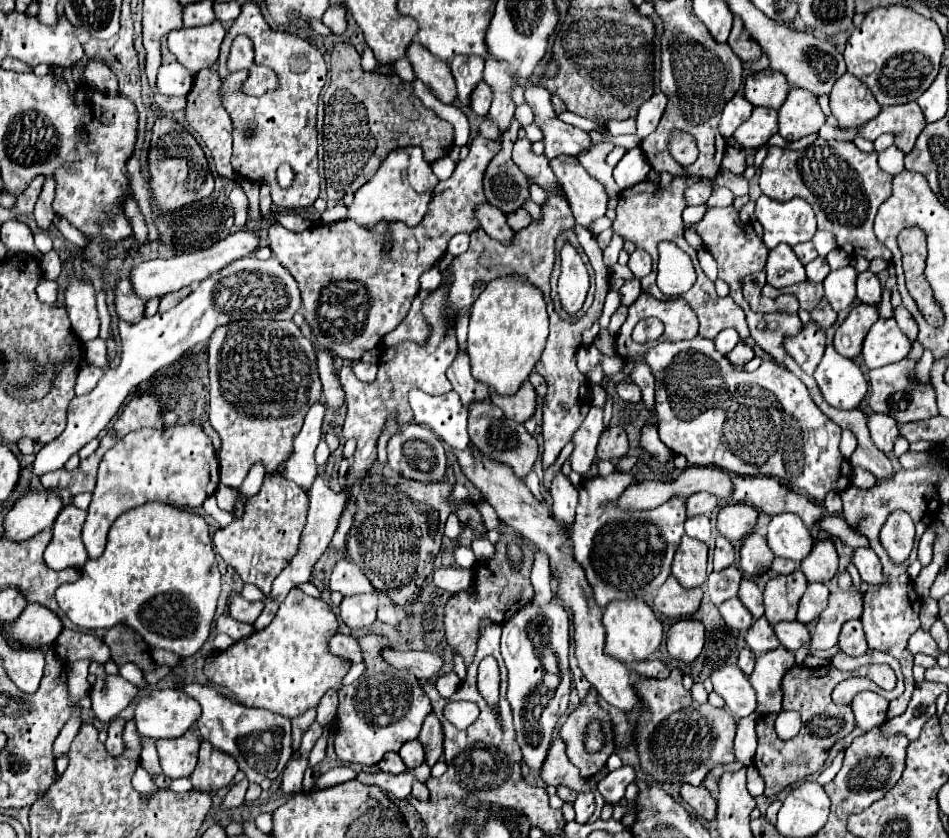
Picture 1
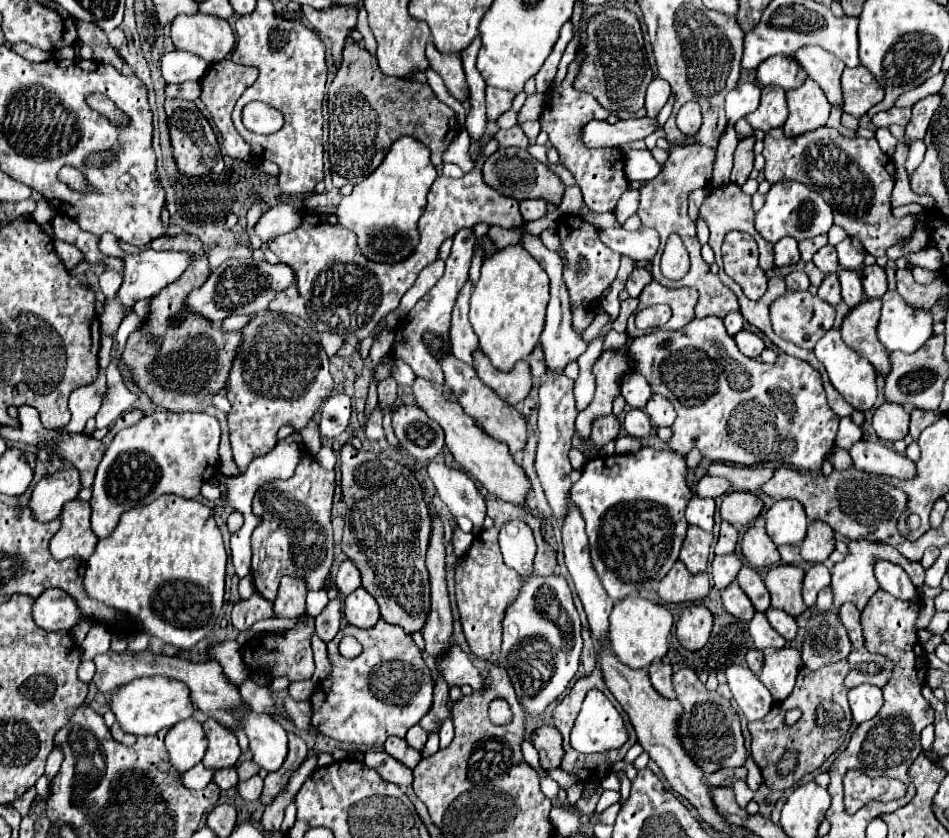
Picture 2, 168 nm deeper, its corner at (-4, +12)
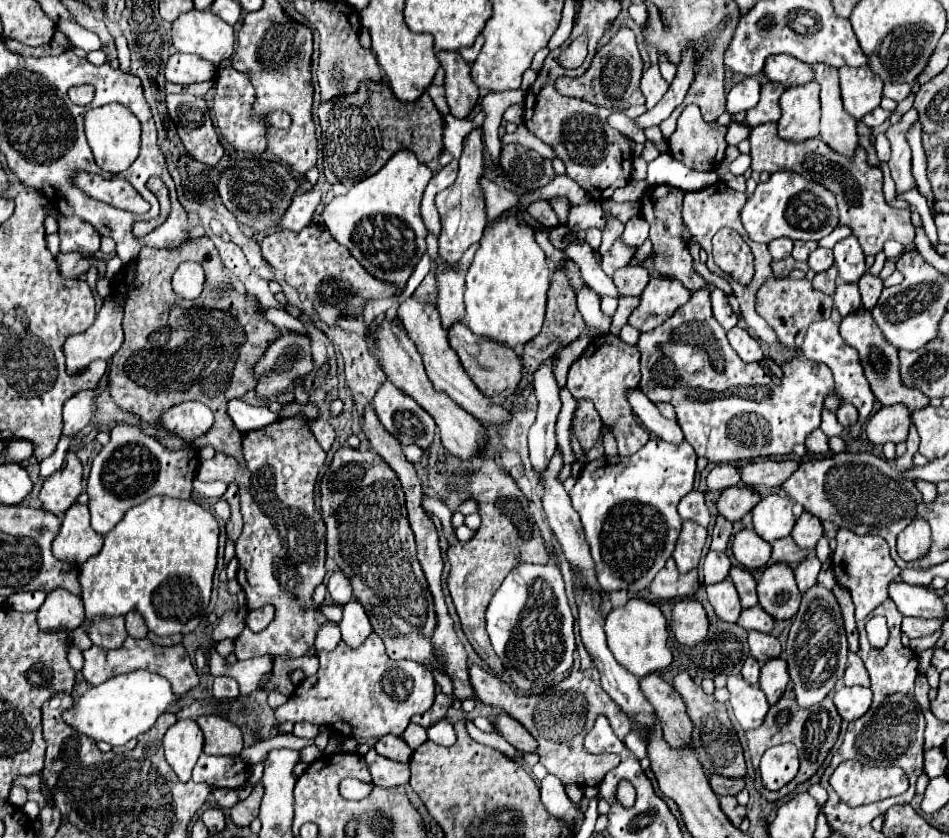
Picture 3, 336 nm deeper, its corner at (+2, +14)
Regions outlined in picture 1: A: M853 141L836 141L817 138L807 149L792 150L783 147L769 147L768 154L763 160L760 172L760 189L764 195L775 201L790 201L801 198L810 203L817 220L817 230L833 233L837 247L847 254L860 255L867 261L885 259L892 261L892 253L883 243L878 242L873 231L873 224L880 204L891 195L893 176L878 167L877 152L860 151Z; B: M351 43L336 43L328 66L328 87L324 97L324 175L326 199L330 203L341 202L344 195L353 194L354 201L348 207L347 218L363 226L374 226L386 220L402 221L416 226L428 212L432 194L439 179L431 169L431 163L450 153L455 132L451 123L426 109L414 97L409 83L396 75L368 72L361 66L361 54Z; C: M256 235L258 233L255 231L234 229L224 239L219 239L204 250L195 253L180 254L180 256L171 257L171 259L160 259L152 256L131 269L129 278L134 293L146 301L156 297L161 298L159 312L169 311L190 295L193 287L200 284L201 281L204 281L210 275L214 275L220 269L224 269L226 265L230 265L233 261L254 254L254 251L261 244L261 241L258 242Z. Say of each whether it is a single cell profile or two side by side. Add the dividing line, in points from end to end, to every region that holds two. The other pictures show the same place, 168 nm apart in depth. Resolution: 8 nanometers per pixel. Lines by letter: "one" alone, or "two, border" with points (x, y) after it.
A: one
B: two, border (430, 164), (417, 145), (399, 146), (352, 193)
C: two, border (192, 287), (188, 285), (178, 290), (167, 292), (160, 297)

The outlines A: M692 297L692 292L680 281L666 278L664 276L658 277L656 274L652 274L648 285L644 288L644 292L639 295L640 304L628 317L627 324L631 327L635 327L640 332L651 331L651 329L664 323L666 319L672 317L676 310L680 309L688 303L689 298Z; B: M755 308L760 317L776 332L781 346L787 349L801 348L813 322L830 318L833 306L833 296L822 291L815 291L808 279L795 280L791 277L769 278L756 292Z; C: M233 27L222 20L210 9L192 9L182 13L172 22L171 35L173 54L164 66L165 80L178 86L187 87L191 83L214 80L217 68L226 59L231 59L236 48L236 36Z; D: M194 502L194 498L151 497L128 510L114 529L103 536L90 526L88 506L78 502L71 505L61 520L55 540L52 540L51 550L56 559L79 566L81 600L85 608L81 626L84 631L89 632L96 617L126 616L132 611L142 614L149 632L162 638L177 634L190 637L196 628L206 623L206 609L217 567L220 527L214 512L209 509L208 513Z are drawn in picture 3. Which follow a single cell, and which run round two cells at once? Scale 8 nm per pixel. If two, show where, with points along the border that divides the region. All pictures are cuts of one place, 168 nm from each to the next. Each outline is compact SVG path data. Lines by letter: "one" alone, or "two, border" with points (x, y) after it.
A: one
B: one
C: two, border (174, 51), (201, 56), (217, 67)
D: two, border (103, 536), (99, 551), (79, 566)

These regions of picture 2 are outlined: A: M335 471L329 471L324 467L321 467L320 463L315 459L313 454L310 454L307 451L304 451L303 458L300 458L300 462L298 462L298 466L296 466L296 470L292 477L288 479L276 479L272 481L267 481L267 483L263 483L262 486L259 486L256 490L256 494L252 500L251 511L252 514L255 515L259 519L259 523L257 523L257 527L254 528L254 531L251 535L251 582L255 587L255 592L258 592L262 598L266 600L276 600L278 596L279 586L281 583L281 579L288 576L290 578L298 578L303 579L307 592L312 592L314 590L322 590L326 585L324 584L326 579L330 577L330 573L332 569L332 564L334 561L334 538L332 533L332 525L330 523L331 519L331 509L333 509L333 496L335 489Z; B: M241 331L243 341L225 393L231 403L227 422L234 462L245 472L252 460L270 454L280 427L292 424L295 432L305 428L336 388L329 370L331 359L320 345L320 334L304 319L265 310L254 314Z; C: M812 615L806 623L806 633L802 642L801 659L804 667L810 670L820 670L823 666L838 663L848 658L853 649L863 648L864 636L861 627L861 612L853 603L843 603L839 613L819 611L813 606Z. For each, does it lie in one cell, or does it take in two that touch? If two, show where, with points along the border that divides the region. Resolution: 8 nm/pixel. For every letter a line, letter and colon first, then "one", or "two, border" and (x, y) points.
A: one
B: one
C: two, border (839, 613), (839, 619), (853, 648)

